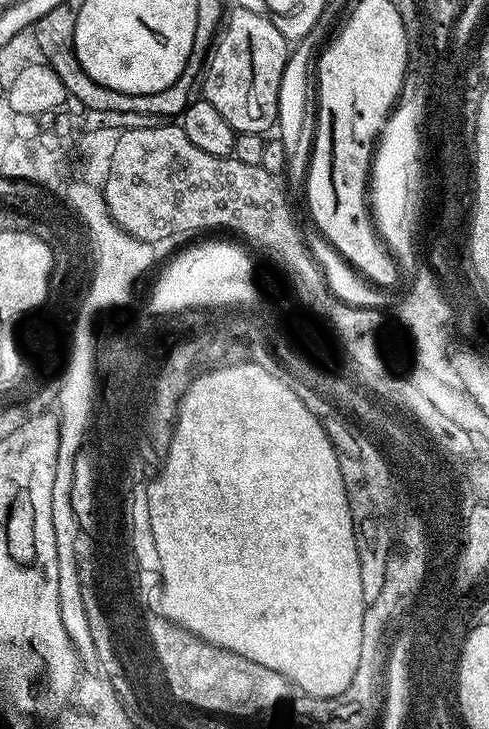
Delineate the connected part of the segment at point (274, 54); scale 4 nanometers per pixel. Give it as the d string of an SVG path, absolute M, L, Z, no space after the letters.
M242 6L237 7L237 12L229 11L215 38L202 76L203 99L226 118L235 133L268 134L278 124L280 83L289 55L290 41L267 18Z

